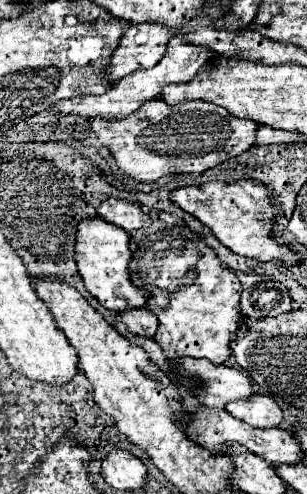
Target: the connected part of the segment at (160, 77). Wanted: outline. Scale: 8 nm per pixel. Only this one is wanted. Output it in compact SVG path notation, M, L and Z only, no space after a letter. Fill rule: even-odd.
M175 36L173 40L169 40L167 44L167 52L165 56L159 60L159 64L155 64L151 70L137 70L135 74L115 82L105 94L101 96L77 96L77 98L71 98L71 100L61 100L53 108L56 112L59 112L62 116L77 115L83 116L83 118L97 118L97 116L103 116L103 118L111 118L111 120L117 120L117 118L125 118L129 116L131 112L135 112L145 100L153 100L153 98L159 98L159 92L173 84L173 82L189 82L197 70L209 60L209 52L207 48L203 46L197 46L197 44L191 44L191 42L185 42L183 36Z

